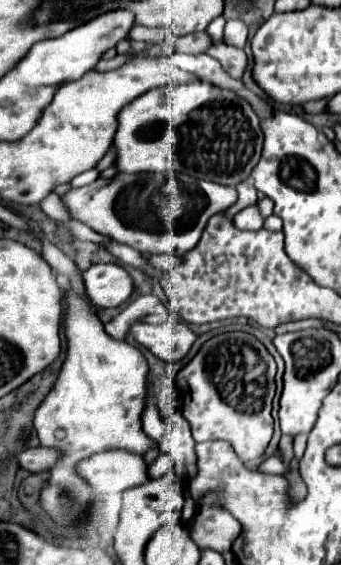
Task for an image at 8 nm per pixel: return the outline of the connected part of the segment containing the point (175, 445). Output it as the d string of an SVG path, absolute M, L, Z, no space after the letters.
M169 413L165 417L169 425L169 435L159 443L159 449L169 453L175 463L175 471L181 479L191 479L195 475L195 441L191 437L191 427L179 413Z

